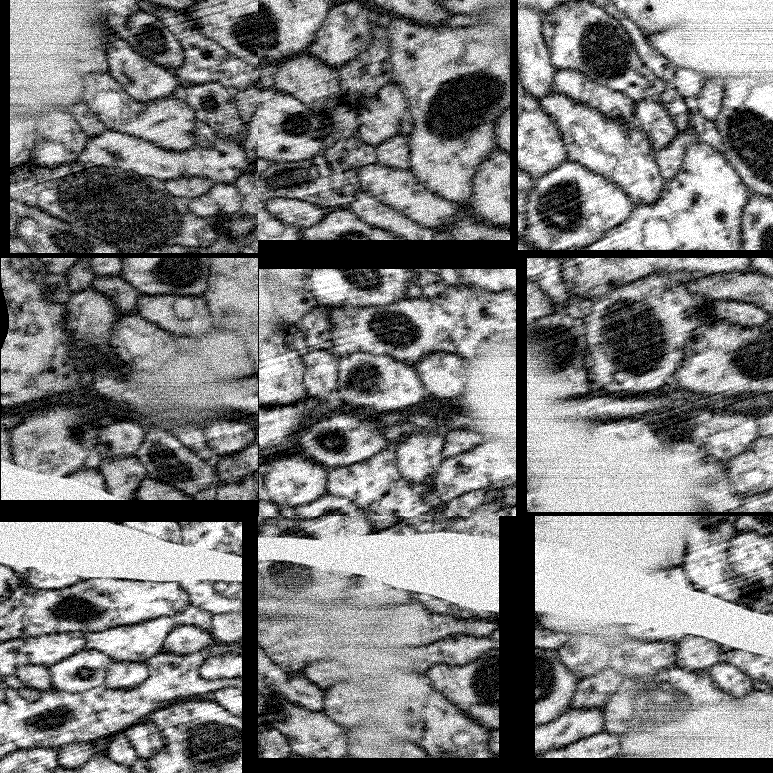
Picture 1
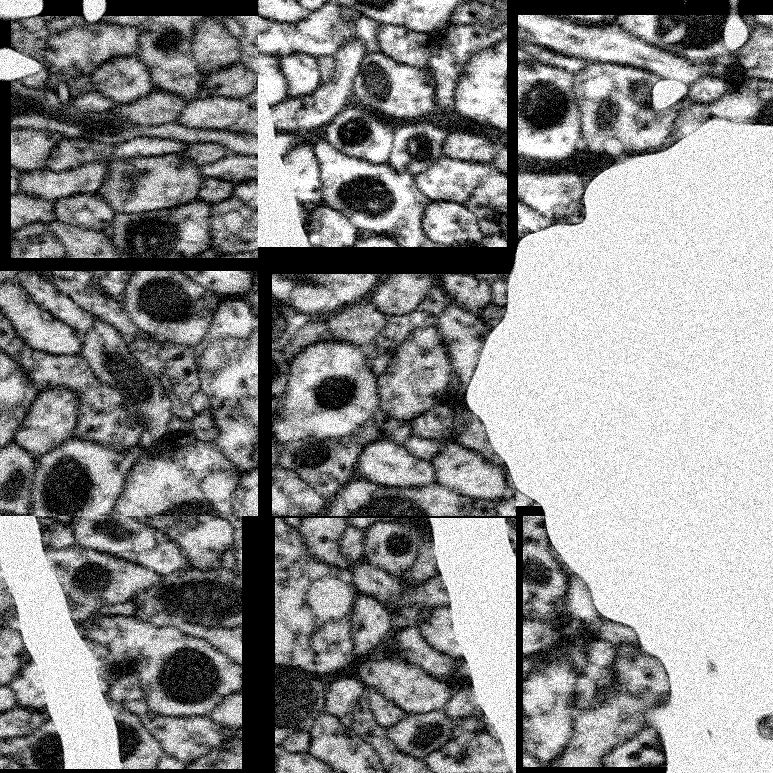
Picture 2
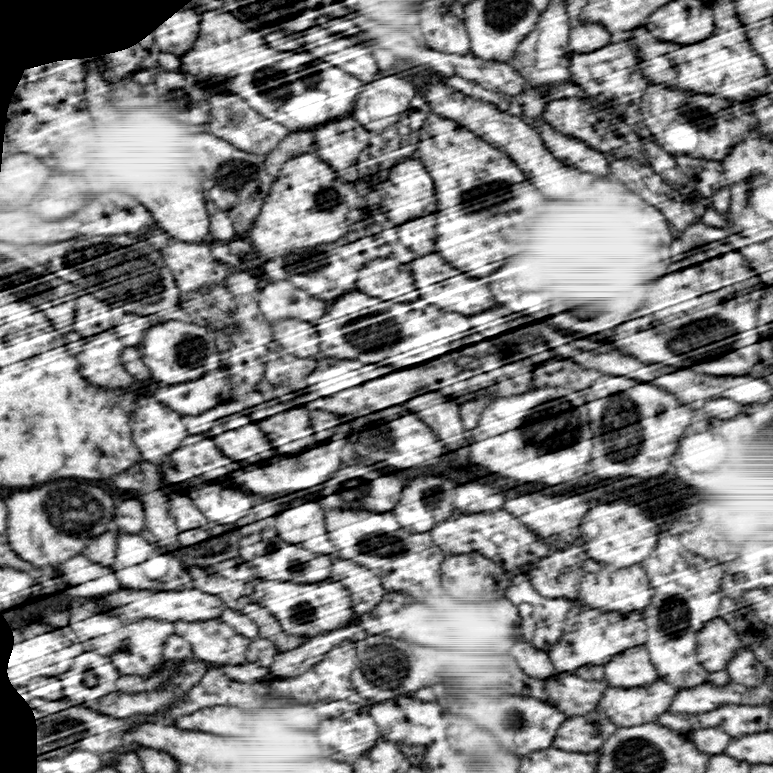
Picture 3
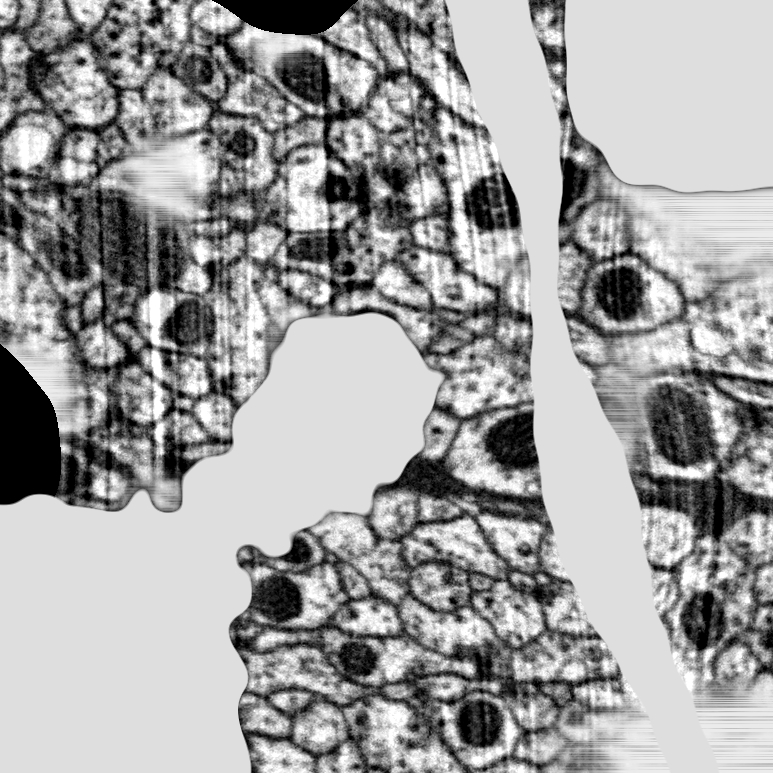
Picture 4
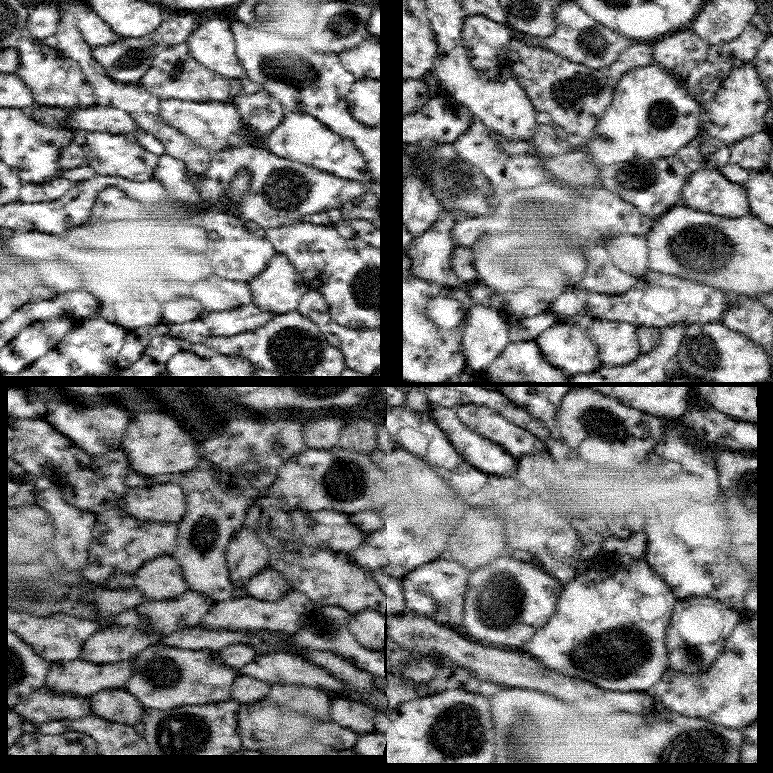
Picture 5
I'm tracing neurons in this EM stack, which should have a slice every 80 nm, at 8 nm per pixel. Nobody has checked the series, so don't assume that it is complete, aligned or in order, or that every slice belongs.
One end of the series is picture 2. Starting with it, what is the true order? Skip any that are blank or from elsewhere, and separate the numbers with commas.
2, 5, 3, 4, 1

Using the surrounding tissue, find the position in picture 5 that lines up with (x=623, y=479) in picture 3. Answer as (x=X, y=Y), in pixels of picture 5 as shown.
(x=159, y=395)

